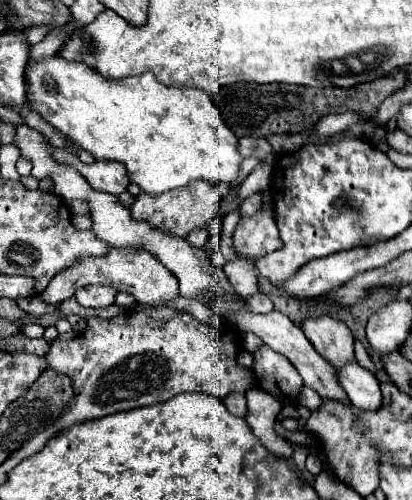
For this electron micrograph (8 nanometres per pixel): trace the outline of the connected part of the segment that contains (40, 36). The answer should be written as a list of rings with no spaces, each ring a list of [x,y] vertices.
[[[38,26],[38,28],[28,28],[28,30],[24,30],[24,38],[26,38],[26,42],[28,42],[30,46],[34,46],[34,44],[42,42],[46,34],[48,34],[48,28],[44,28],[44,26]]]

